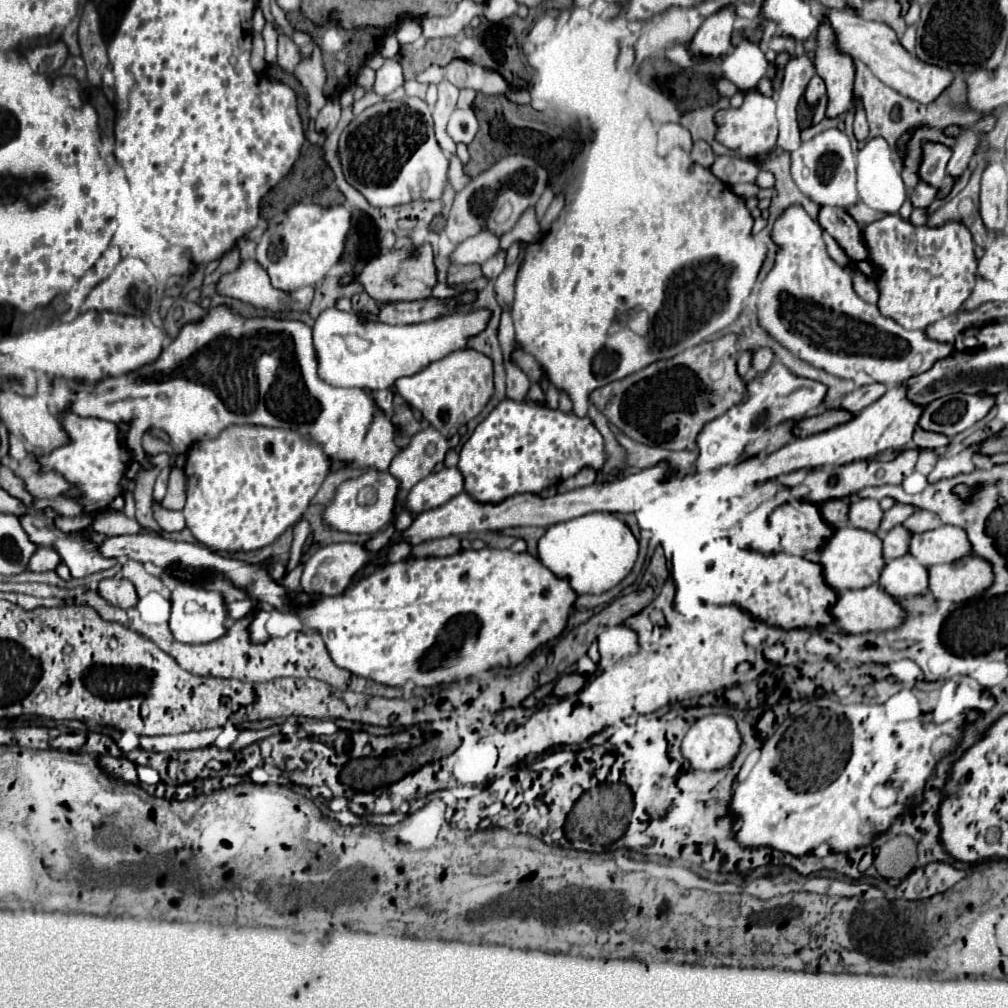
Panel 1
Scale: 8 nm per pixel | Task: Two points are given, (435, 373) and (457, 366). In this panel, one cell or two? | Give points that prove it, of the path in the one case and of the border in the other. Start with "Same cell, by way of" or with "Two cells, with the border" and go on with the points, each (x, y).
Same cell, by way of (447, 371)

